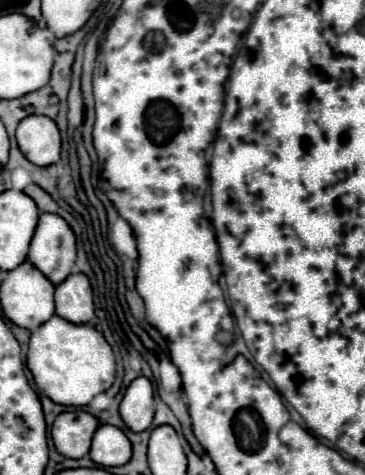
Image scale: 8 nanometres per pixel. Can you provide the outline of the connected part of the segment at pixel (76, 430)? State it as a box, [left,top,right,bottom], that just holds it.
[51,411,99,459]

